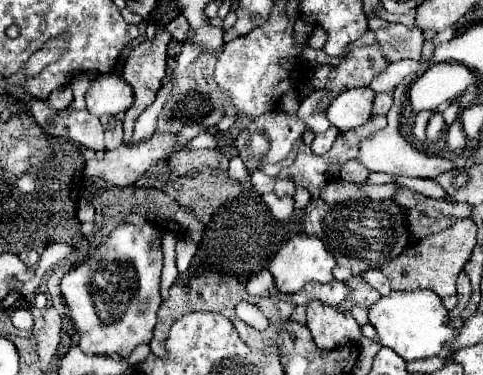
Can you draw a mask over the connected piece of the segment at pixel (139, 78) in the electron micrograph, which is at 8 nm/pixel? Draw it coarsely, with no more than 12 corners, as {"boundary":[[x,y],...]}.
{"boundary":[[168,30],[126,58],[122,78],[134,88],[124,116],[124,142],[166,76]]}

